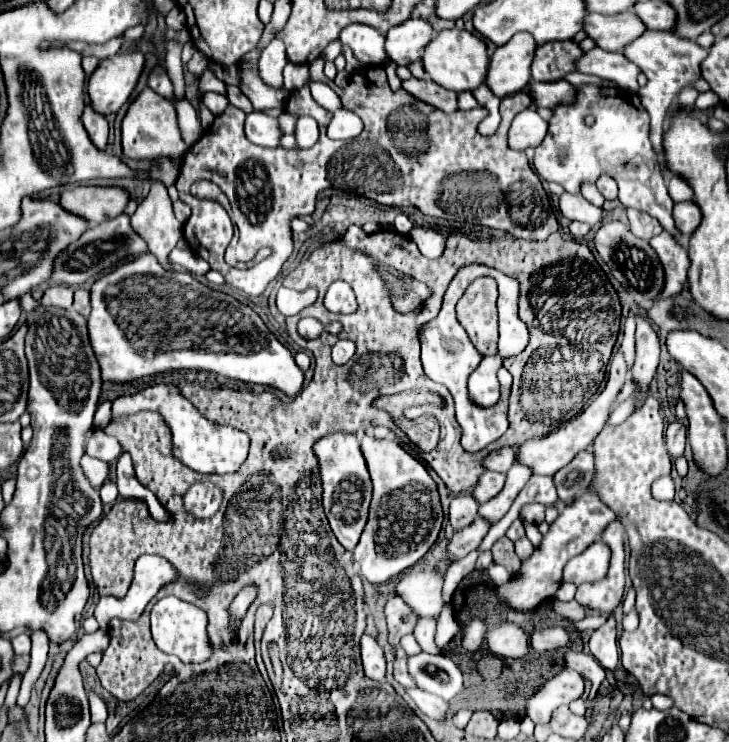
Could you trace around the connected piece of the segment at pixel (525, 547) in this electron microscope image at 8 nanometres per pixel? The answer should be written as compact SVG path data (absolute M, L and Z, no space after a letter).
M526 536L515 542L515 552L520 558L521 562L525 561L531 556L533 546Z

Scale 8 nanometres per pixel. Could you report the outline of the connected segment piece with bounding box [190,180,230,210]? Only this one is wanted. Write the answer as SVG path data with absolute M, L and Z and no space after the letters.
M198 180L198 182L194 182L192 188L190 188L190 192L192 192L194 196L198 196L198 198L216 200L216 202L220 202L226 210L230 210L230 204L228 204L226 194L224 194L214 182L210 182L210 180Z

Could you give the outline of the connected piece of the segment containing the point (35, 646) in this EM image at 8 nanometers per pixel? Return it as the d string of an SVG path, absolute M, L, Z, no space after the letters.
M36 630L32 634L32 662L30 662L28 672L24 674L24 680L22 680L22 686L20 686L20 694L18 694L18 702L16 702L18 708L24 708L28 704L28 700L30 700L30 690L32 690L34 682L38 680L38 676L40 676L40 672L44 668L48 646L50 646L48 636L42 630Z

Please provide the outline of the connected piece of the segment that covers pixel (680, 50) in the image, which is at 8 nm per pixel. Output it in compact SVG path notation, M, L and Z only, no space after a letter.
M646 30L646 34L642 34L642 38L634 40L630 46L626 46L624 54L630 56L630 60L634 64L638 64L642 68L642 72L648 76L648 84L638 90L638 96L642 100L642 106L650 114L650 140L652 140L656 156L660 160L662 174L664 174L664 178L670 178L670 168L664 164L664 150L662 150L664 124L666 124L666 118L668 118L680 90L686 86L692 86L702 76L700 64L708 56L708 50L698 46L694 40L680 38L676 34L666 34L660 30L658 32Z

